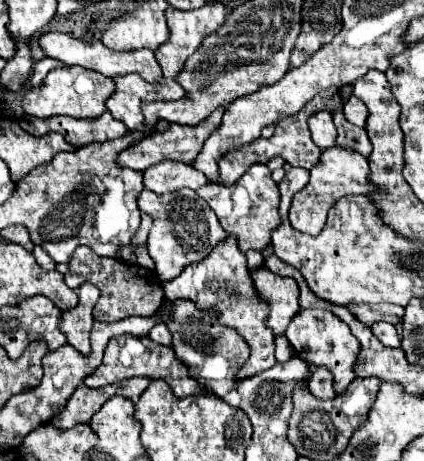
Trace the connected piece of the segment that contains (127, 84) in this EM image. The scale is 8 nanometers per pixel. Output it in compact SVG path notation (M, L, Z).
M132 73L124 77L114 77L114 81L116 81L116 91L106 101L106 107L116 119L128 125L130 131L160 133L162 129L168 129L166 121L162 121L162 125L152 125L152 127L144 125L142 105L150 101L180 99L186 95L186 91L174 79L172 81L162 79L160 83L146 83L142 77Z

